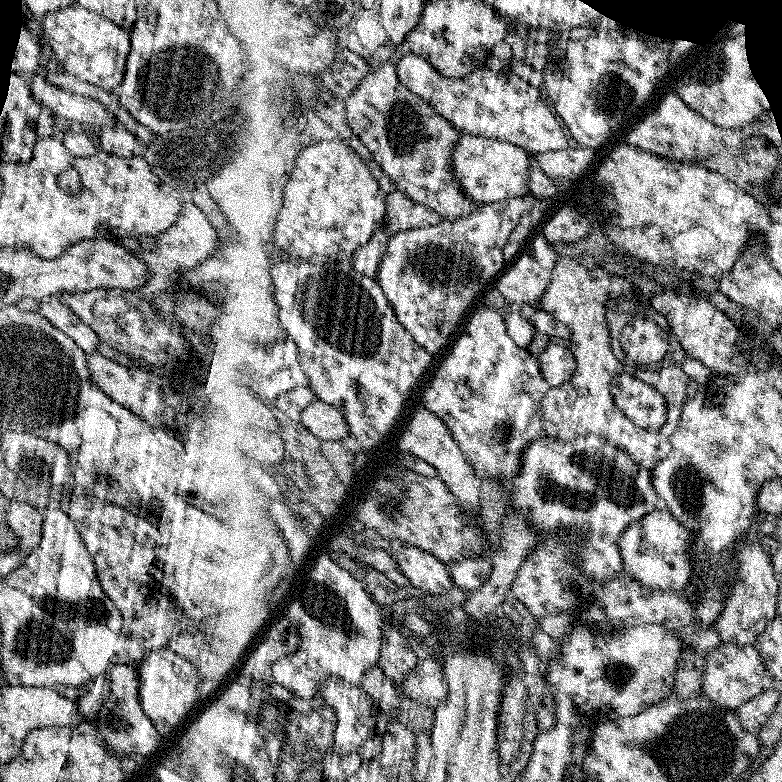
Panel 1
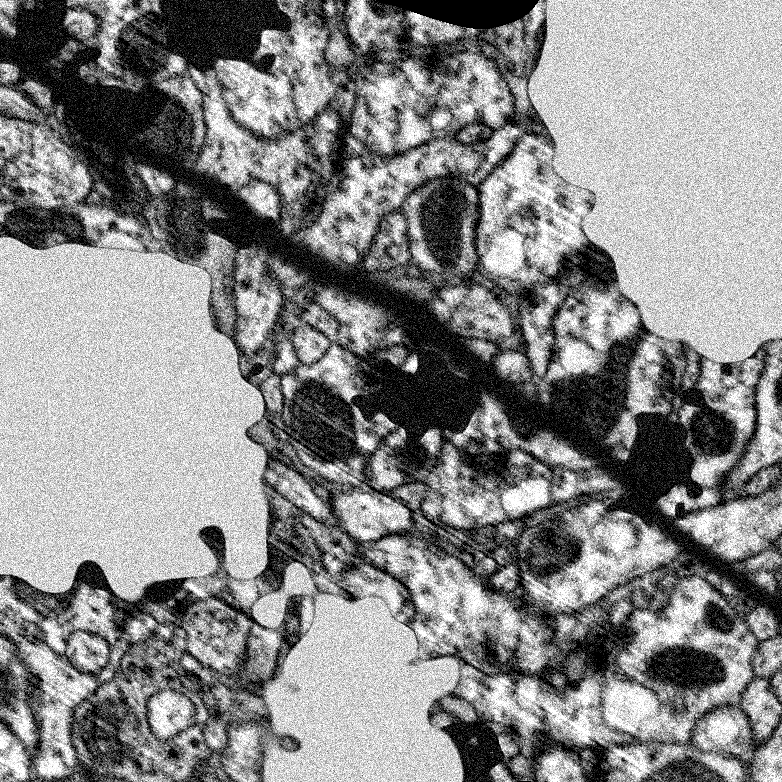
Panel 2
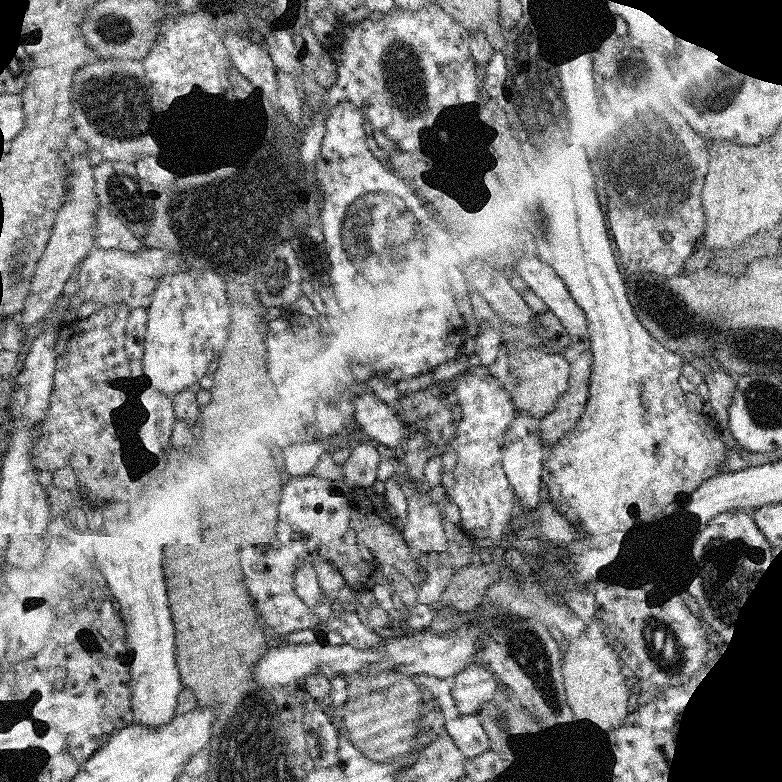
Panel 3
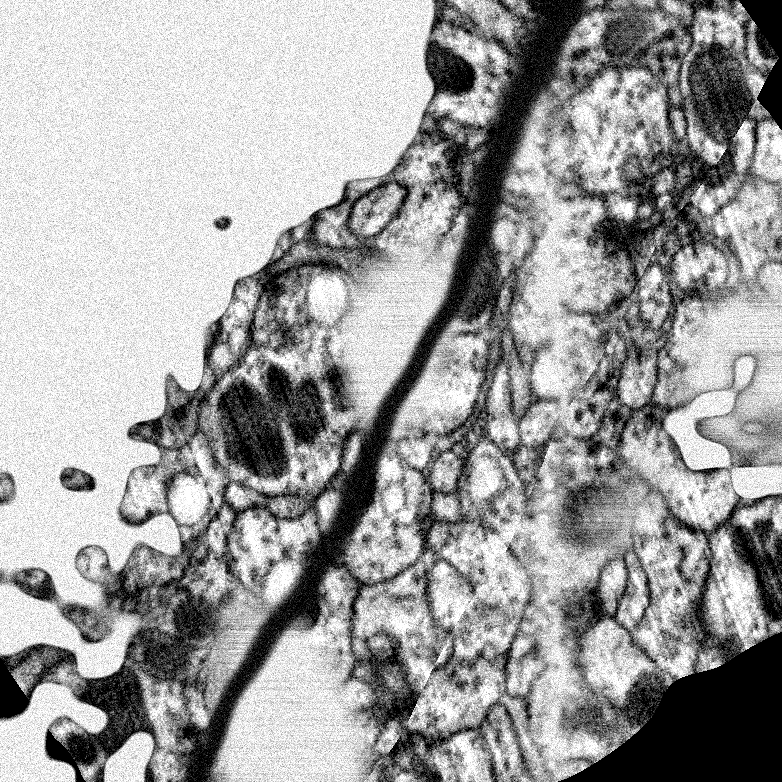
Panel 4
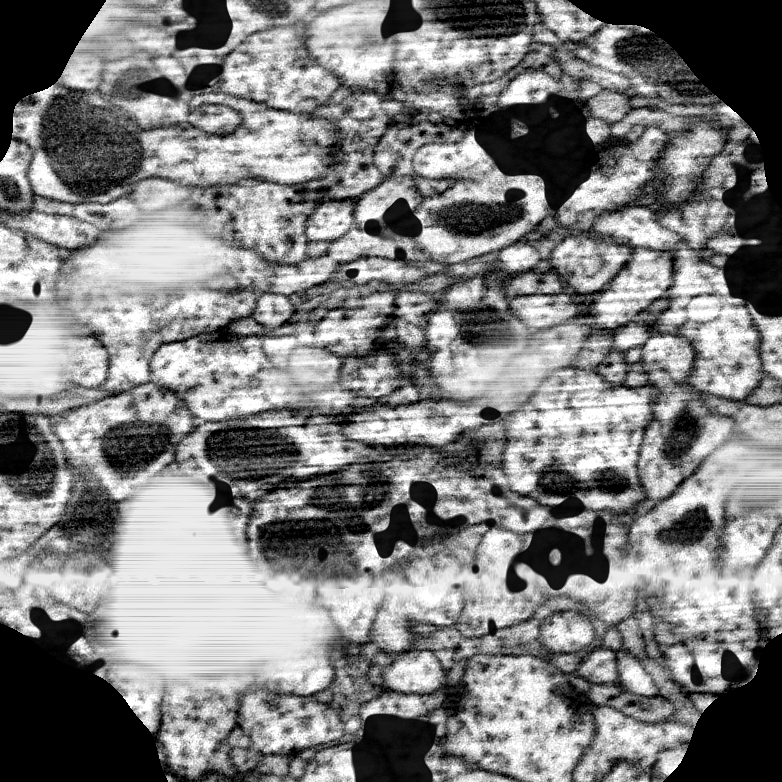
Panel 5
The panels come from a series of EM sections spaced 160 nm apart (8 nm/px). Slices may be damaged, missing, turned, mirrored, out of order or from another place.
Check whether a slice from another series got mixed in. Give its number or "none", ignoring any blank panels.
3

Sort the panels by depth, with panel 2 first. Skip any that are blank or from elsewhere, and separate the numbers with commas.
2, 1, 5, 4

